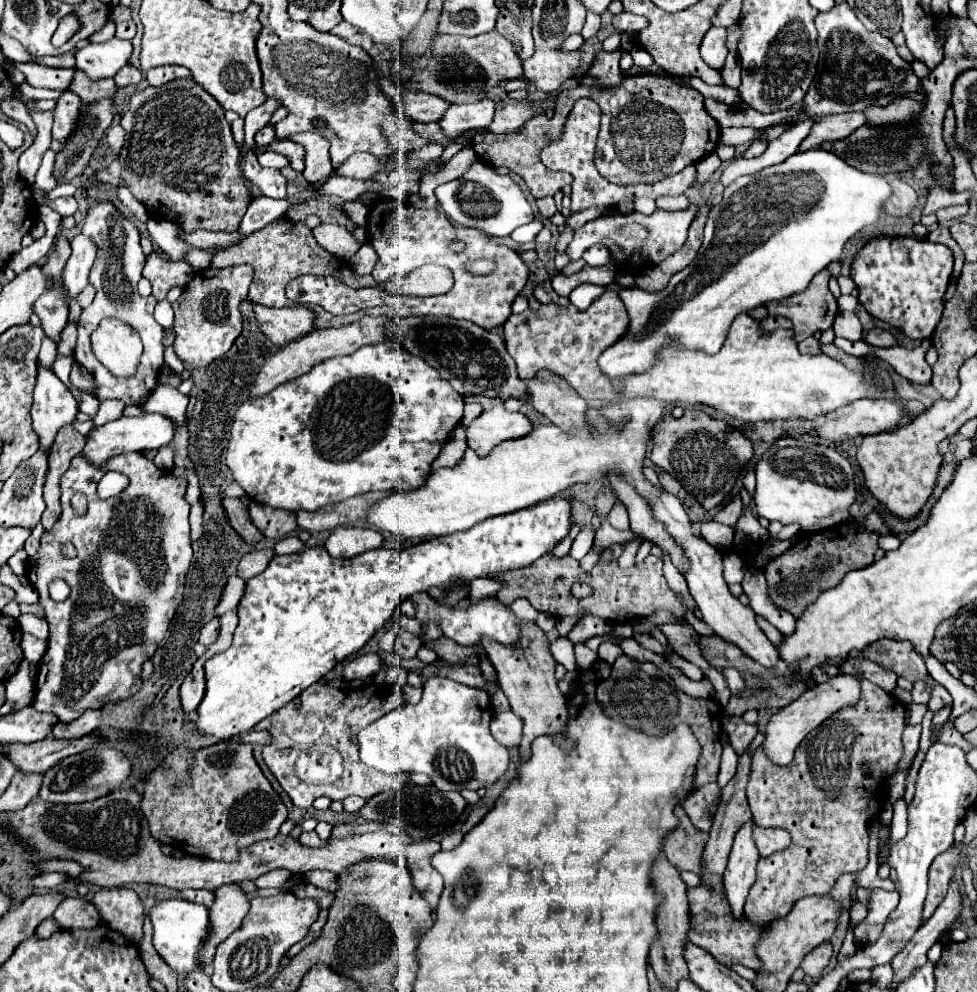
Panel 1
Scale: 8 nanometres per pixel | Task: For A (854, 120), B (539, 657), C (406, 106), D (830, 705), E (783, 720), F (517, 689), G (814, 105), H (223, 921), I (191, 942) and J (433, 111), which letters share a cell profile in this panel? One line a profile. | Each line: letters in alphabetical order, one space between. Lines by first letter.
A
B F
C J
D E
G
H
I

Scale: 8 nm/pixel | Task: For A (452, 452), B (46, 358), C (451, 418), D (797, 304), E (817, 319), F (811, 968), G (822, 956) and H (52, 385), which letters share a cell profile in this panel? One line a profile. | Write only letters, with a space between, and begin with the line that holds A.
A
B
C
D E
F G
H

